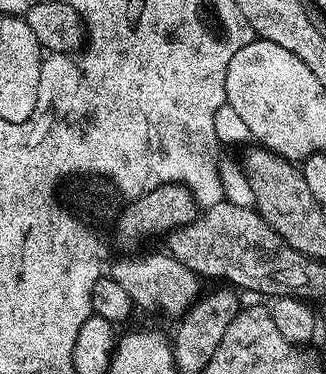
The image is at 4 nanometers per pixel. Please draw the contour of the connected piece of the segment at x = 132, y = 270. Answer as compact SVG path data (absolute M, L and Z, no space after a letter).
M167 251L121 257L112 263L107 273L127 292L134 306L161 309L173 317L183 316L203 289L200 275Z

